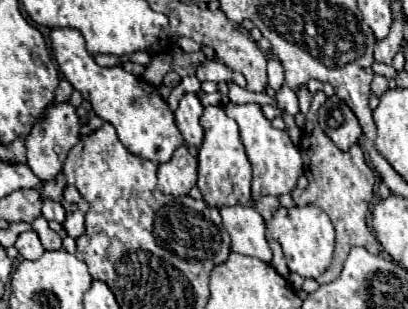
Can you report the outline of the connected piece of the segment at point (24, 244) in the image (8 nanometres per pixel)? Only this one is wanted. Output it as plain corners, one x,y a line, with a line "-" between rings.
26,231
18,237
16,241
16,249
20,251
20,255
24,259
38,259
46,249
42,247
40,239
38,239
38,233
36,231

